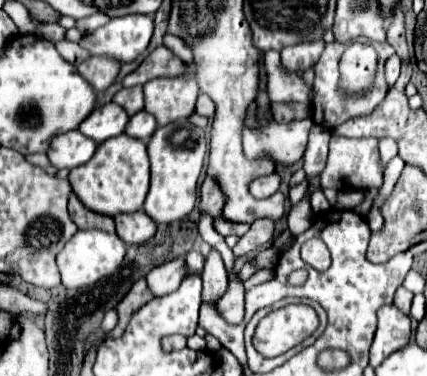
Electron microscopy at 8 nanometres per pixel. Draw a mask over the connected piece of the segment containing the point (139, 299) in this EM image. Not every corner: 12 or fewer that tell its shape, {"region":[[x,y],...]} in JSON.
{"region":[[146,280],[130,288],[116,306],[118,324],[108,336],[122,336],[130,316],[154,296]]}

